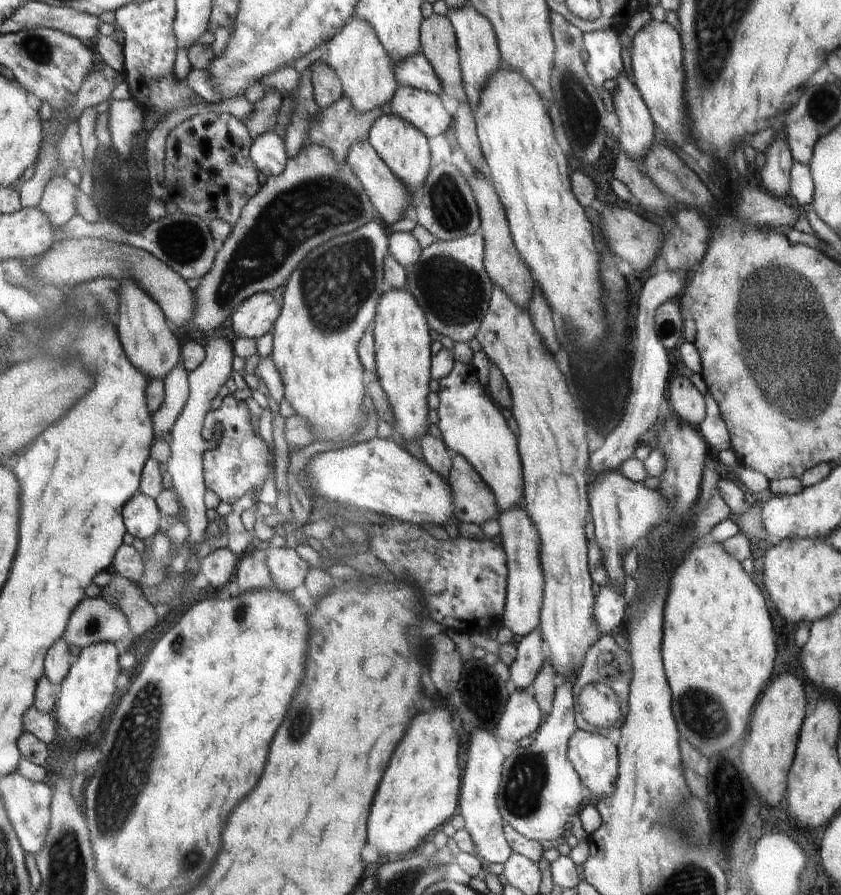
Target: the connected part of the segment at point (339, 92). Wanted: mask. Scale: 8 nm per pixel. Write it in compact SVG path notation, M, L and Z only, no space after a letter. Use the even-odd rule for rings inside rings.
M324 60L314 62L312 68L312 84L314 98L319 109L332 106L344 95L341 80L338 74L325 64Z

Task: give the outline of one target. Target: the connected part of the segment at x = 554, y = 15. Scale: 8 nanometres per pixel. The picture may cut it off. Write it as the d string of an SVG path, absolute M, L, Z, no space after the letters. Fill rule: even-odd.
M551 9L550 18L556 47L552 78L554 104L560 112L566 138L571 146L570 153L582 164L594 166L594 164L598 164L600 154L606 144L608 132L602 121L606 118L606 108L604 108L600 92L596 90L596 86L592 84L592 80L586 72L584 60L580 57L580 50L584 48L583 33L574 24L568 22L564 16L560 16L558 12Z

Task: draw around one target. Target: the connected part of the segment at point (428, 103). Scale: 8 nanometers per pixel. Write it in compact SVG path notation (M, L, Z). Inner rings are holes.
M398 82L397 92L389 103L392 114L413 123L430 137L444 134L452 122L440 98L430 91L418 90Z

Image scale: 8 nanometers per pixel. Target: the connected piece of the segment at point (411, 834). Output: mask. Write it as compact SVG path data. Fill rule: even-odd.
M434 706L430 712L422 712L414 718L414 726L410 726L406 742L398 746L398 754L394 754L394 762L390 762L390 774L386 774L382 790L378 790L374 814L370 814L370 844L378 846L386 860L396 860L400 854L414 850L456 812L460 782L464 782L460 780L464 777L458 766L458 742L450 710Z

